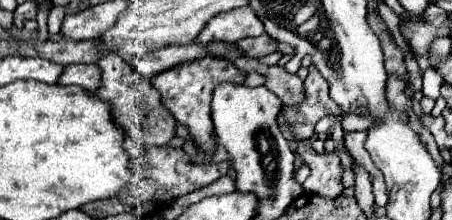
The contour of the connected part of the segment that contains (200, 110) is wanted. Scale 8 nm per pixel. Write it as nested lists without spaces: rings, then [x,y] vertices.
[[[208,55],[202,61],[196,63],[188,63],[188,65],[180,65],[174,67],[172,71],[164,71],[160,75],[156,75],[152,79],[152,85],[160,91],[162,95],[162,105],[170,111],[170,115],[176,119],[176,123],[188,127],[190,137],[194,139],[196,147],[208,155],[212,155],[216,151],[216,135],[212,129],[212,119],[210,119],[210,101],[212,101],[212,93],[220,83],[238,83],[242,85],[246,79],[246,73],[240,71],[234,63],[230,63],[228,59],[220,59],[220,57],[212,57]]]

